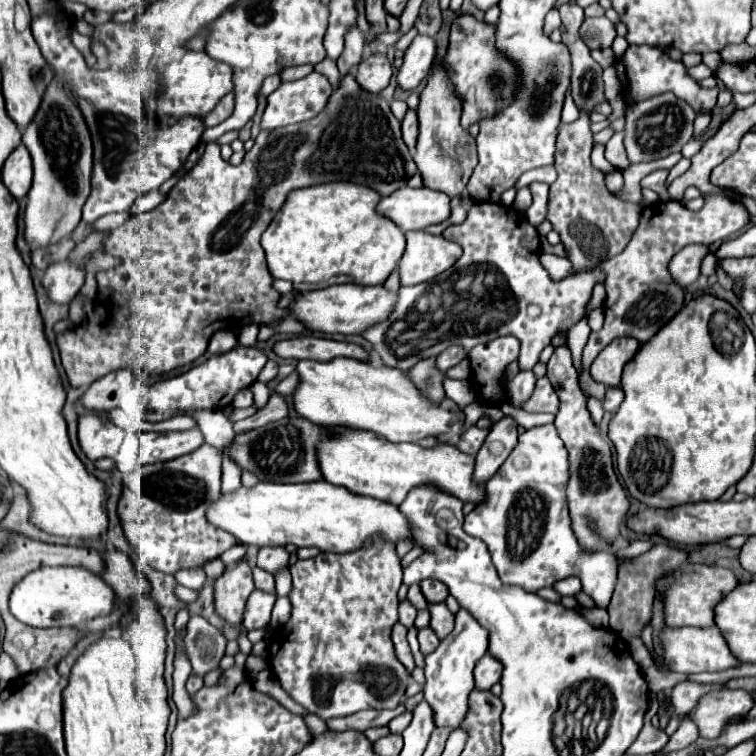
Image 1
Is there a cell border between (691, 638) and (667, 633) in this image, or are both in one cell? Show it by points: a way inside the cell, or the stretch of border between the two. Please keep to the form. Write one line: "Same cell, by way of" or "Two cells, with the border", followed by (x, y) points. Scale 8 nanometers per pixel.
Same cell, by way of (679, 636)

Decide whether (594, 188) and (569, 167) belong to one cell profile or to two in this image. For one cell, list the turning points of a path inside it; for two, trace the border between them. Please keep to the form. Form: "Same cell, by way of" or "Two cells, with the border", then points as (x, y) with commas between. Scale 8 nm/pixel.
Same cell, by way of (587, 172)

